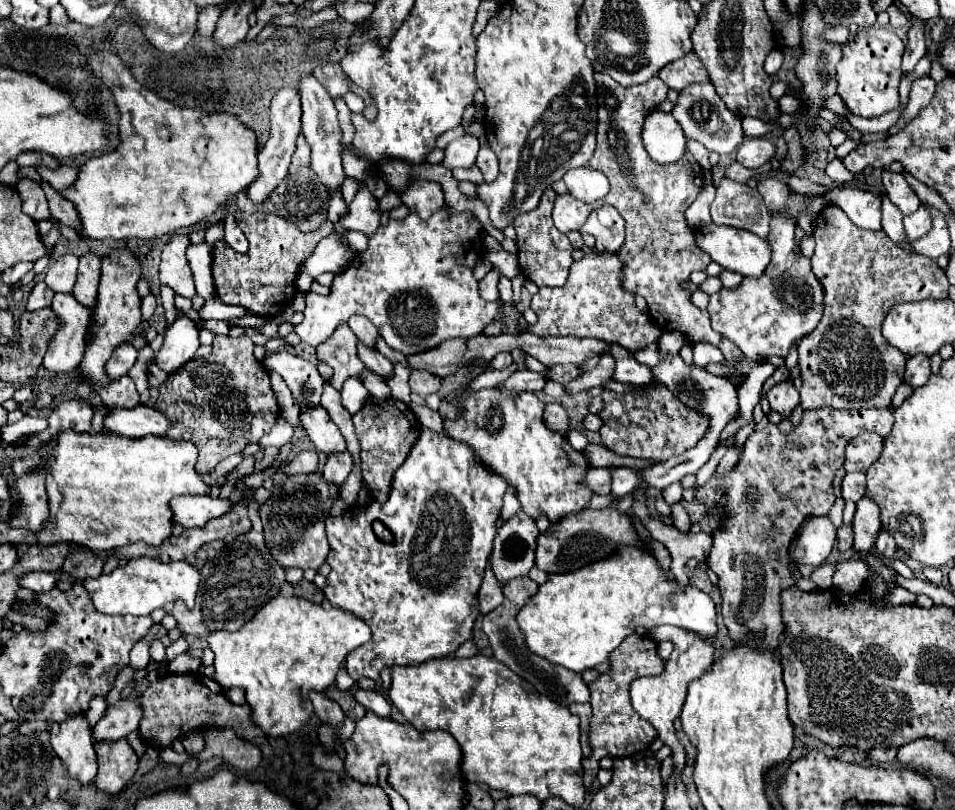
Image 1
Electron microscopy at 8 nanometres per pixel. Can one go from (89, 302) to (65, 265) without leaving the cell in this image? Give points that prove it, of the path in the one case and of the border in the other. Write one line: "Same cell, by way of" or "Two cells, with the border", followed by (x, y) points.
Two cells, with the border (72, 293), (72, 290), (74, 289), (77, 280), (79, 257)

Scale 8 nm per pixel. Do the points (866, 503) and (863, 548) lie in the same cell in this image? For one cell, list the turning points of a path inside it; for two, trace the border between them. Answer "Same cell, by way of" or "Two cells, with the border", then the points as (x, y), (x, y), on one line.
Same cell, by way of (861, 535)

